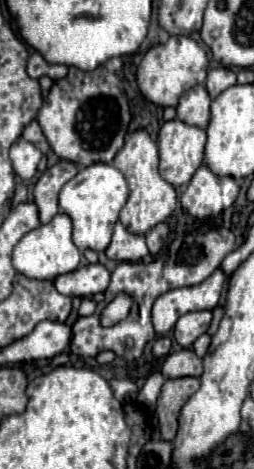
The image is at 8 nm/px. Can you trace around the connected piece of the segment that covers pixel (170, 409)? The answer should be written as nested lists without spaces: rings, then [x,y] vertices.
[[[182,378],[164,382],[162,394],[160,394],[158,406],[156,406],[162,440],[174,440],[176,430],[178,430],[180,408],[198,388],[200,388],[200,382],[182,382]]]

